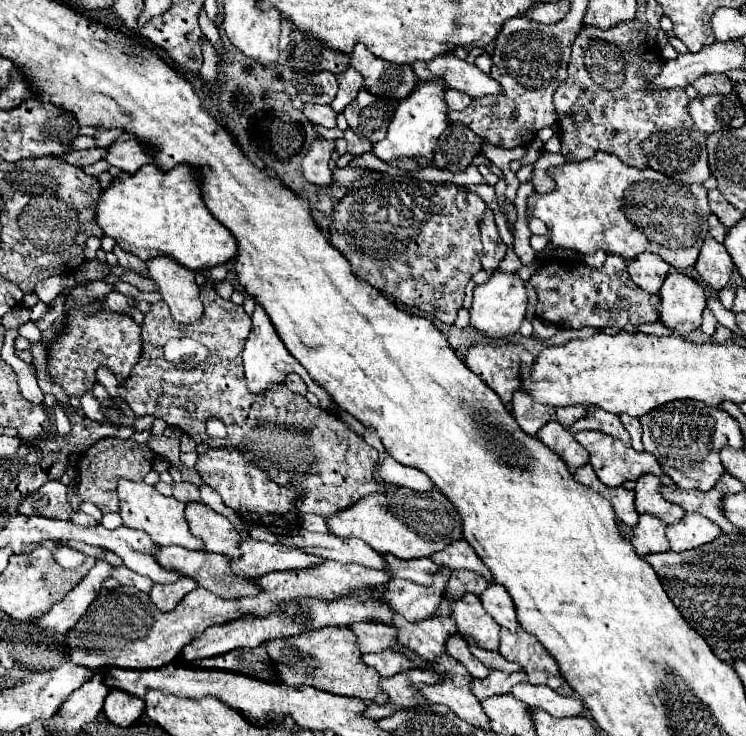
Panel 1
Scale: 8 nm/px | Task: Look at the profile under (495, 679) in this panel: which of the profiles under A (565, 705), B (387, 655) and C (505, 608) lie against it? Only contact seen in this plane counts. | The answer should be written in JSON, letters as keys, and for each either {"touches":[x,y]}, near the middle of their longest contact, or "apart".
{"A":{"touches":[516,684]},"B":"apart","C":"apart"}

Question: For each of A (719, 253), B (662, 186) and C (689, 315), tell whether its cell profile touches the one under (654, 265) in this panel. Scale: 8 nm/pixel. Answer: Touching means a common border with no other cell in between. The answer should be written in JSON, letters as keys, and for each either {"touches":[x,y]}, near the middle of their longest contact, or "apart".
{"A":"apart","B":{"touches":[653,254]},"C":{"touches":[663,282]}}

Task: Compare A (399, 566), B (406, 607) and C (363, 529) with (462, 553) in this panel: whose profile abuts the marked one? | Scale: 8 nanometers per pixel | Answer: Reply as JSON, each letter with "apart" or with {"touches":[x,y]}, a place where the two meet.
{"A":{"touches":[433,561]},"B":{"touches":[446,566]},"C":{"touches":[446,546]}}

